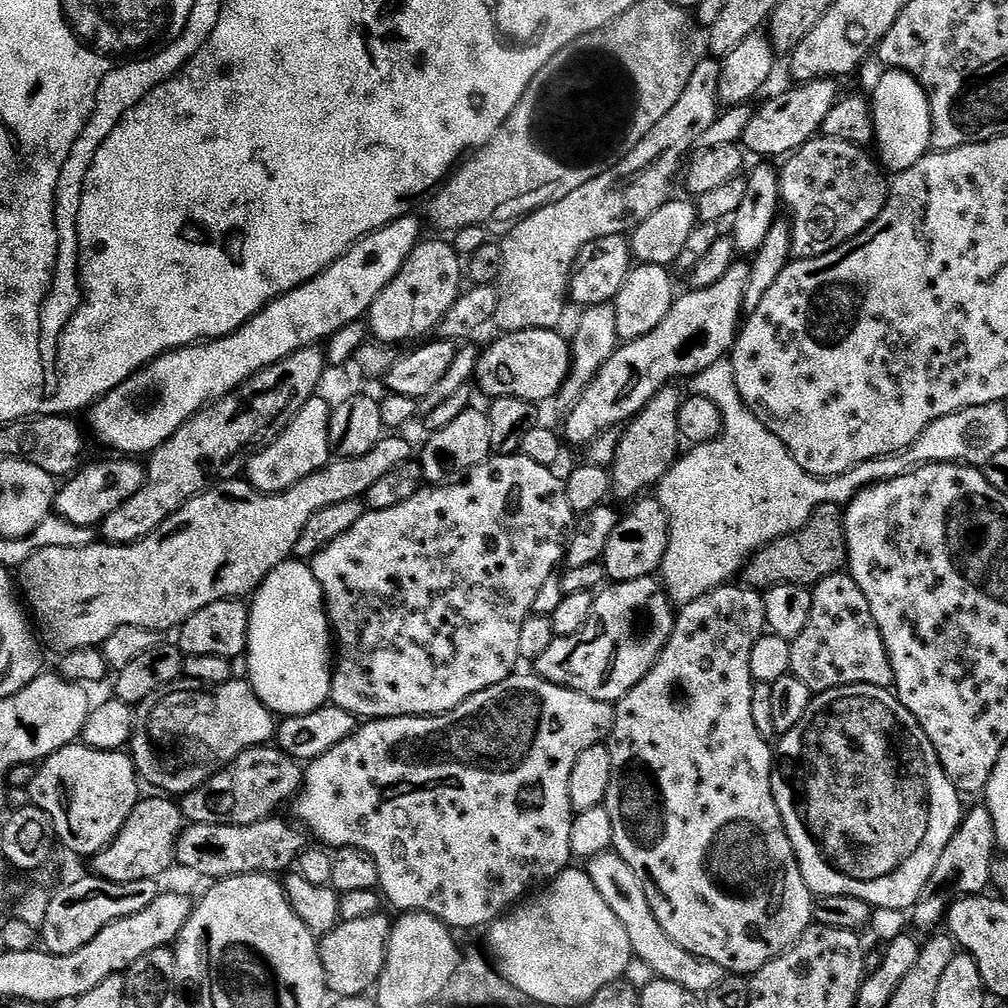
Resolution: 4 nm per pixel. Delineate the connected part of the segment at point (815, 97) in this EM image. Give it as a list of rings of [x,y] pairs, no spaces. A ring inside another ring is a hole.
[[[832,78],[800,82],[792,86],[796,88],[790,89],[789,92],[766,101],[760,109],[757,107],[750,118],[750,126],[746,126],[744,131],[743,147],[749,153],[752,151],[754,155],[760,156],[756,158],[784,158],[796,152],[823,129],[826,114],[834,110],[838,99],[836,84],[837,81]]]

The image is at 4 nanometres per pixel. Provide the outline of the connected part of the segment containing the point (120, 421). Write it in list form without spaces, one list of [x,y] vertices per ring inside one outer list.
[[[409,214],[376,232],[369,232],[325,272],[293,292],[286,293],[279,300],[267,304],[258,315],[247,320],[236,332],[222,336],[219,340],[189,344],[187,348],[164,352],[157,360],[139,368],[133,376],[126,378],[126,382],[122,382],[122,386],[110,390],[92,405],[87,413],[87,427],[90,432],[92,427],[91,435],[96,435],[106,447],[113,448],[116,451],[113,453],[116,454],[151,454],[158,446],[167,442],[191,416],[203,410],[206,405],[215,404],[223,396],[229,396],[237,386],[245,384],[254,374],[294,354],[300,348],[310,348],[327,341],[328,337],[345,328],[350,322],[367,317],[368,310],[380,291],[396,277],[408,255],[422,239],[420,224],[414,217],[415,215]]]

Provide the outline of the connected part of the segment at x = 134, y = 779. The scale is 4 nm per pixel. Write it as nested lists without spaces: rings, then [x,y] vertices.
[[[83,742],[67,744],[53,756],[47,756],[39,765],[34,780],[28,786],[32,804],[42,809],[56,827],[56,839],[64,844],[76,856],[91,858],[98,855],[122,830],[122,826],[130,818],[134,806],[142,798],[141,781],[138,779],[136,764],[127,751],[103,752],[97,748],[89,748]]]

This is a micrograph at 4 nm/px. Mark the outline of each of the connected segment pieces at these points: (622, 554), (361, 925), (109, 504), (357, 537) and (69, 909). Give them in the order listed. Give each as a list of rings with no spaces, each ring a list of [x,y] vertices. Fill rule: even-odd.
[[[640,498],[631,505],[632,508],[627,513],[621,515],[618,526],[614,528],[614,534],[610,534],[610,542],[606,542],[602,563],[604,571],[609,581],[621,584],[622,582],[630,582],[638,578],[646,578],[647,576],[656,576],[660,571],[660,564],[664,561],[664,555],[668,549],[670,542],[670,518],[666,514],[666,510],[662,506],[659,498],[652,500],[644,500],[648,498]]]
[[[377,914],[370,918],[357,918],[354,922],[341,920],[330,934],[319,937],[324,983],[331,995],[333,992],[333,997],[363,996],[375,989],[386,962],[392,925],[391,919]]]
[[[112,458],[116,460],[100,460],[97,464],[85,463],[80,471],[67,477],[59,485],[56,502],[54,505],[55,515],[60,519],[70,522],[74,526],[83,528],[96,528],[122,502],[134,498],[138,490],[144,485],[145,465],[140,464],[136,458]]]
[[[521,454],[493,455],[451,484],[425,486],[418,494],[414,494],[414,498],[406,498],[406,502],[398,502],[398,506],[390,506],[390,510],[365,511],[364,517],[355,526],[350,526],[350,530],[346,530],[342,538],[334,538],[330,546],[326,546],[318,555],[312,557],[310,567],[314,578],[318,578],[324,591],[324,606],[336,647],[331,703],[346,710],[351,716],[363,718],[365,721],[399,716],[444,716],[462,706],[462,702],[466,702],[474,694],[490,686],[498,686],[498,682],[517,671],[516,664],[521,663],[518,644],[522,626],[528,621],[528,617],[533,615],[534,598],[538,598],[542,582],[554,575],[556,567],[565,559],[566,537],[574,524],[574,513],[570,498],[566,498],[564,480],[556,477],[554,473],[556,472],[551,467],[539,465]]]
[[[88,874],[85,880],[76,880],[65,888],[53,891],[48,897],[46,922],[39,928],[39,939],[49,952],[65,956],[82,950],[106,926],[118,922],[127,916],[146,910],[154,898],[161,894],[161,885],[156,880],[142,882],[110,882],[95,874]]]

